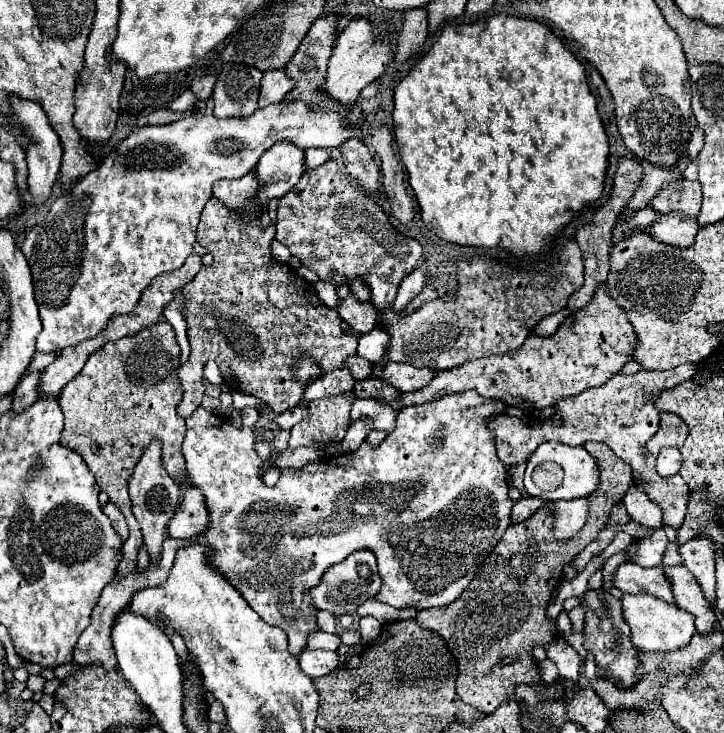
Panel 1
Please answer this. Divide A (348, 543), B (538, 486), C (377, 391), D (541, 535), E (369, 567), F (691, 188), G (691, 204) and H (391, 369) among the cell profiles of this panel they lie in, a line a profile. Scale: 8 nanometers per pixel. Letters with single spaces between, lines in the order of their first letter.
A
B
C
D
E
F G
H

